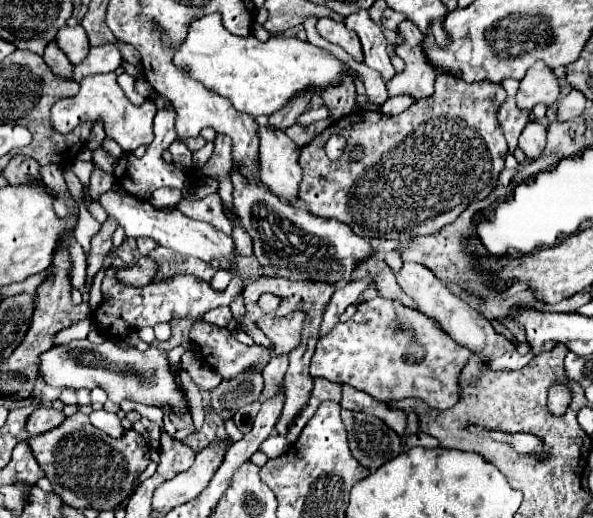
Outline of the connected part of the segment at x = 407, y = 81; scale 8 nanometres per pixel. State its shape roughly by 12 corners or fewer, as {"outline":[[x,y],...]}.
{"outline":[[409,19],[397,27],[395,53],[405,71],[387,85],[392,97],[433,93],[435,69],[421,53],[423,33]]}

